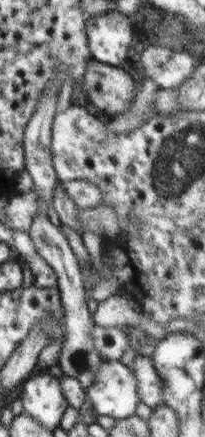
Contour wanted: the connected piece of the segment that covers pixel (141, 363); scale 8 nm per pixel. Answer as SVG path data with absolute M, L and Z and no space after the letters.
M139 355L131 367L137 379L140 400L153 408L163 405L163 379L157 374L152 359Z

